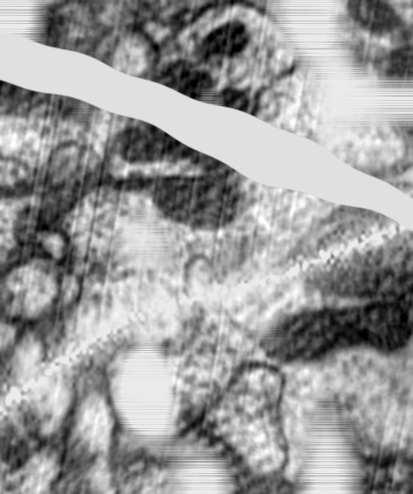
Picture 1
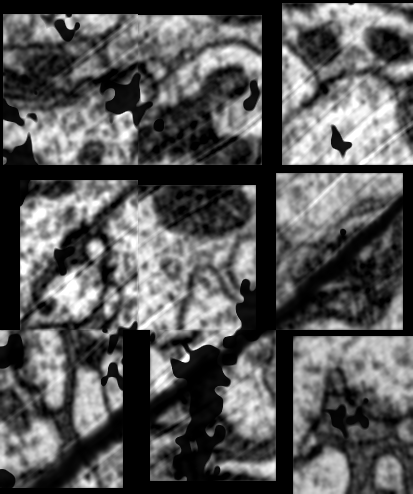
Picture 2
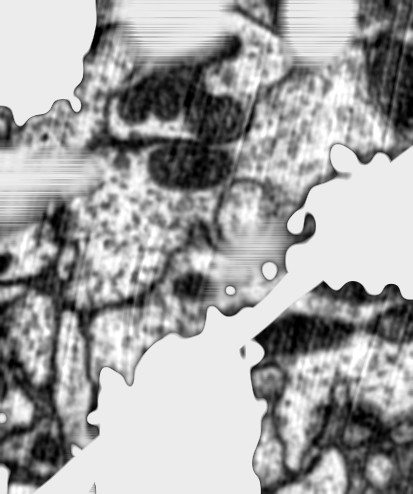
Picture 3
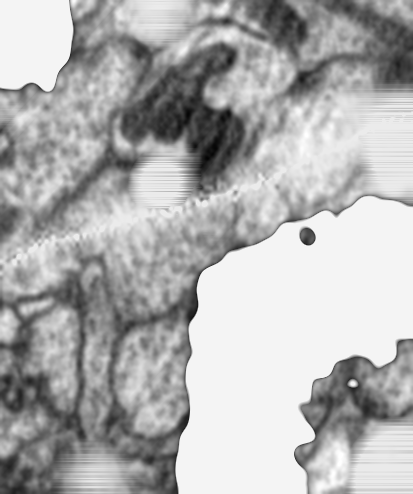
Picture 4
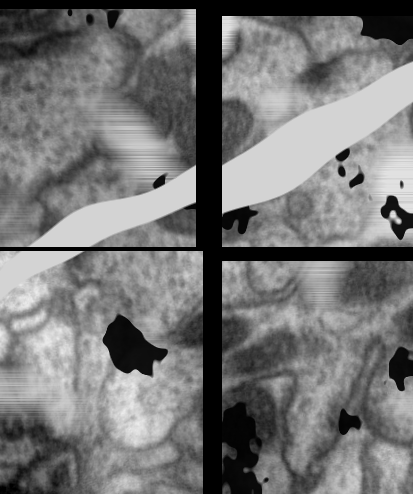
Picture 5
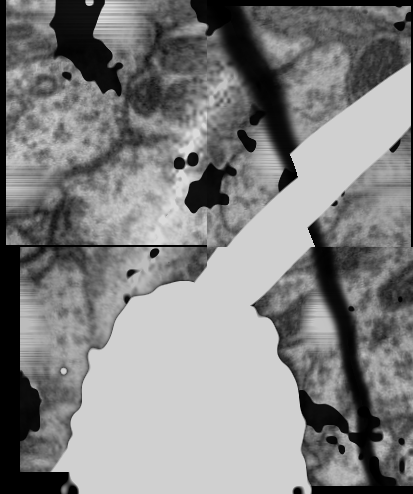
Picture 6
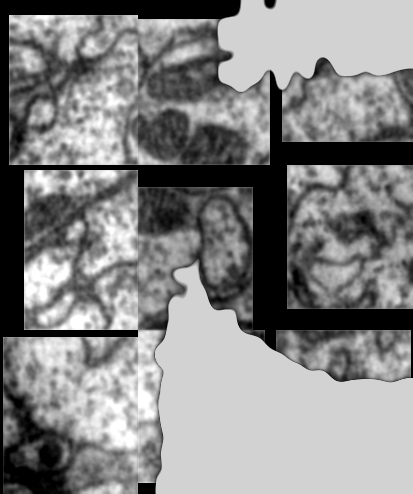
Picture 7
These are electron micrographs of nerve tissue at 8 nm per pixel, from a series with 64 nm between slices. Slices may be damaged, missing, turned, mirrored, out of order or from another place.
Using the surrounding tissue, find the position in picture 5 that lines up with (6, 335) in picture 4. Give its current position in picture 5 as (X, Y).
(0, 353)

